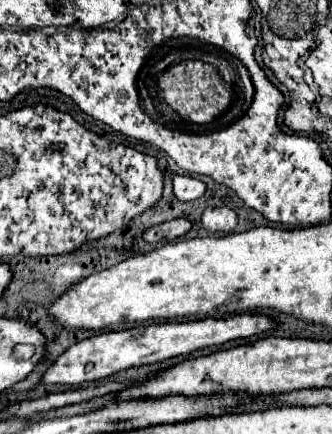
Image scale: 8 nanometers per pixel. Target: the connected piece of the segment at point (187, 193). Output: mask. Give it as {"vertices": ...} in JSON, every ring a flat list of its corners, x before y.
{"vertices":[[175,176,173,178,173,192,179,200,197,200,205,192,205,184,193,176]]}

